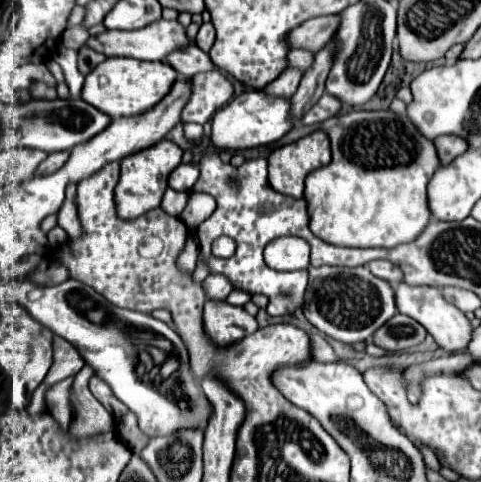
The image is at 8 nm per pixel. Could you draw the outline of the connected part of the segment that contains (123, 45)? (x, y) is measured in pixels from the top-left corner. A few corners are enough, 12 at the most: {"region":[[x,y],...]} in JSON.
{"region":[[164,18],[132,32],[86,40],[104,56],[164,60],[188,44],[184,26]]}

